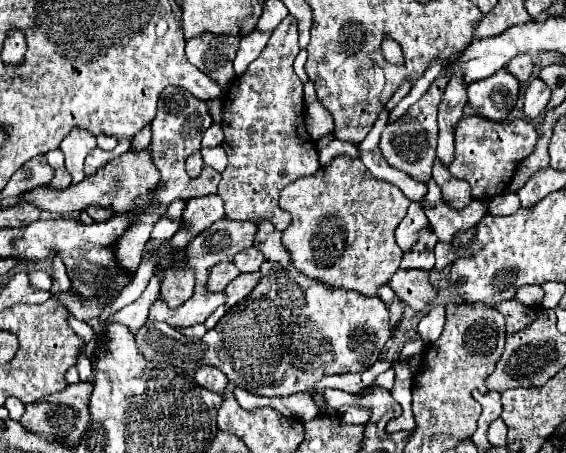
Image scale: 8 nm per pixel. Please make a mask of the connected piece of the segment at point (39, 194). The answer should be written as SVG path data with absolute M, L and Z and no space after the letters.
M140 150L140 152L126 152L114 160L110 160L104 168L100 168L94 176L84 178L80 184L72 184L64 190L54 190L50 186L40 186L36 190L24 192L20 196L22 202L28 204L36 204L40 210L46 212L56 212L56 214L64 214L64 212L82 212L88 206L102 206L108 208L116 214L124 214L134 206L152 206L152 204L160 204L154 196L154 190L160 186L160 172L158 168L152 164L152 156L148 150Z

